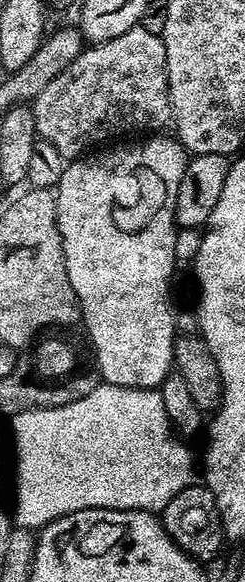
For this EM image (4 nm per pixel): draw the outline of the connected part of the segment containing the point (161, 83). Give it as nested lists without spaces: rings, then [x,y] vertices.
[[[138,24],[123,32],[123,36],[115,36],[115,40],[82,49],[81,55],[33,99],[31,109],[38,139],[50,142],[66,160],[76,160],[108,143],[108,138],[132,130],[150,126],[150,131],[160,131],[160,126],[173,122],[161,35],[147,32]]]

